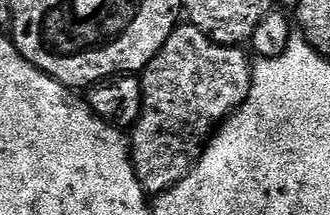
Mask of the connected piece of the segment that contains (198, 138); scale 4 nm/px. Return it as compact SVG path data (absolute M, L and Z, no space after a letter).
M182 22L172 30L168 42L164 42L156 58L152 58L152 62L148 62L148 66L142 69L142 109L137 122L132 126L131 132L134 133L129 133L128 143L138 181L142 183L142 189L147 194L167 192L173 184L180 183L202 157L215 129L246 101L250 89L252 60L248 52L246 57L245 51L247 52L247 49L242 46L217 44L195 24Z

